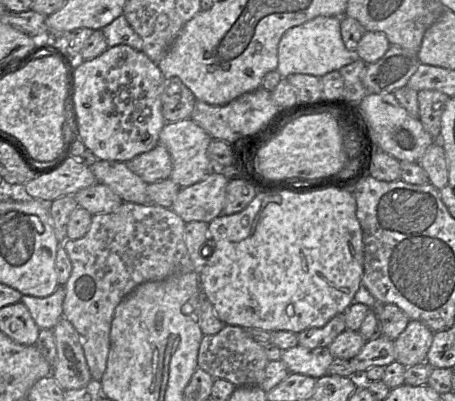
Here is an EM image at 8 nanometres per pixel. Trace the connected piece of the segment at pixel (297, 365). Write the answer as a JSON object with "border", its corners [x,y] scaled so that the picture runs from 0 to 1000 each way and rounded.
{"border":[[[653,860],[624,873],[615,898],[637,930],[668,933],[697,948],[721,930],[734,890],[721,865],[675,868]]]}

